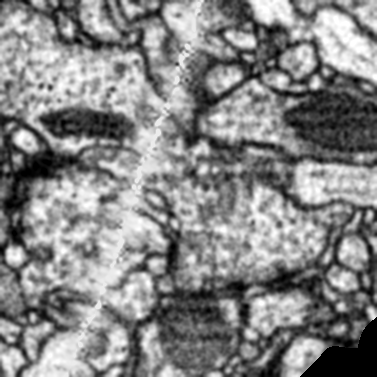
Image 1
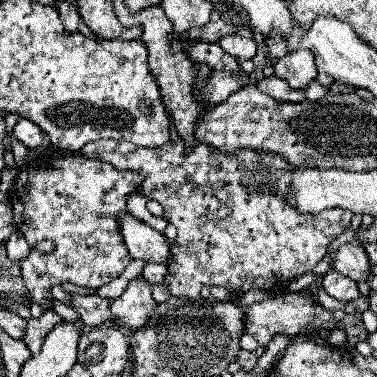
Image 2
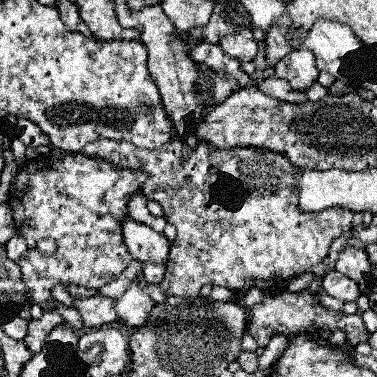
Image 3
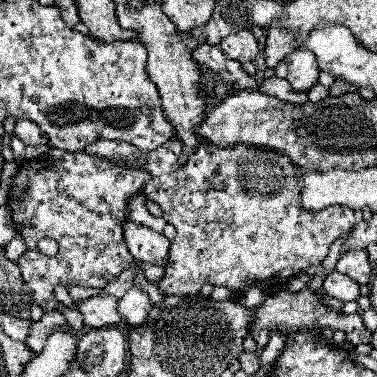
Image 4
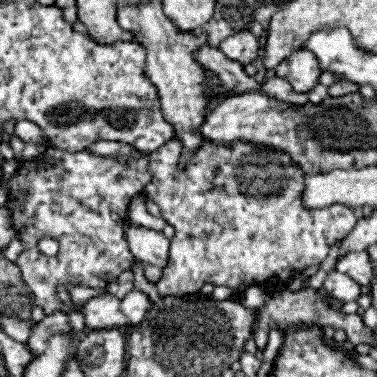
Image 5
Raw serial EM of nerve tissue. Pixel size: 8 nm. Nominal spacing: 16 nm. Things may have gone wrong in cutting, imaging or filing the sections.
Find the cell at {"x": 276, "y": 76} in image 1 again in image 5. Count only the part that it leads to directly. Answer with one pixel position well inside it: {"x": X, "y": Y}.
{"x": 277, "y": 87}

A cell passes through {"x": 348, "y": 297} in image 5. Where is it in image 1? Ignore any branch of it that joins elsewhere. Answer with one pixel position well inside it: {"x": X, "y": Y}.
{"x": 345, "y": 281}

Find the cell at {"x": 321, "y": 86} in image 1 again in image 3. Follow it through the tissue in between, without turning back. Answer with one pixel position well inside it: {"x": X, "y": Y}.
{"x": 317, "y": 92}

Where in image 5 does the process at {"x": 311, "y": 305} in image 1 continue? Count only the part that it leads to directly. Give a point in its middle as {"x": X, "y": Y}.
{"x": 289, "y": 310}

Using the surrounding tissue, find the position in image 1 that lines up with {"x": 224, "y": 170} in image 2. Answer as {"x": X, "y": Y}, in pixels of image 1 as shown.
{"x": 227, "y": 163}

